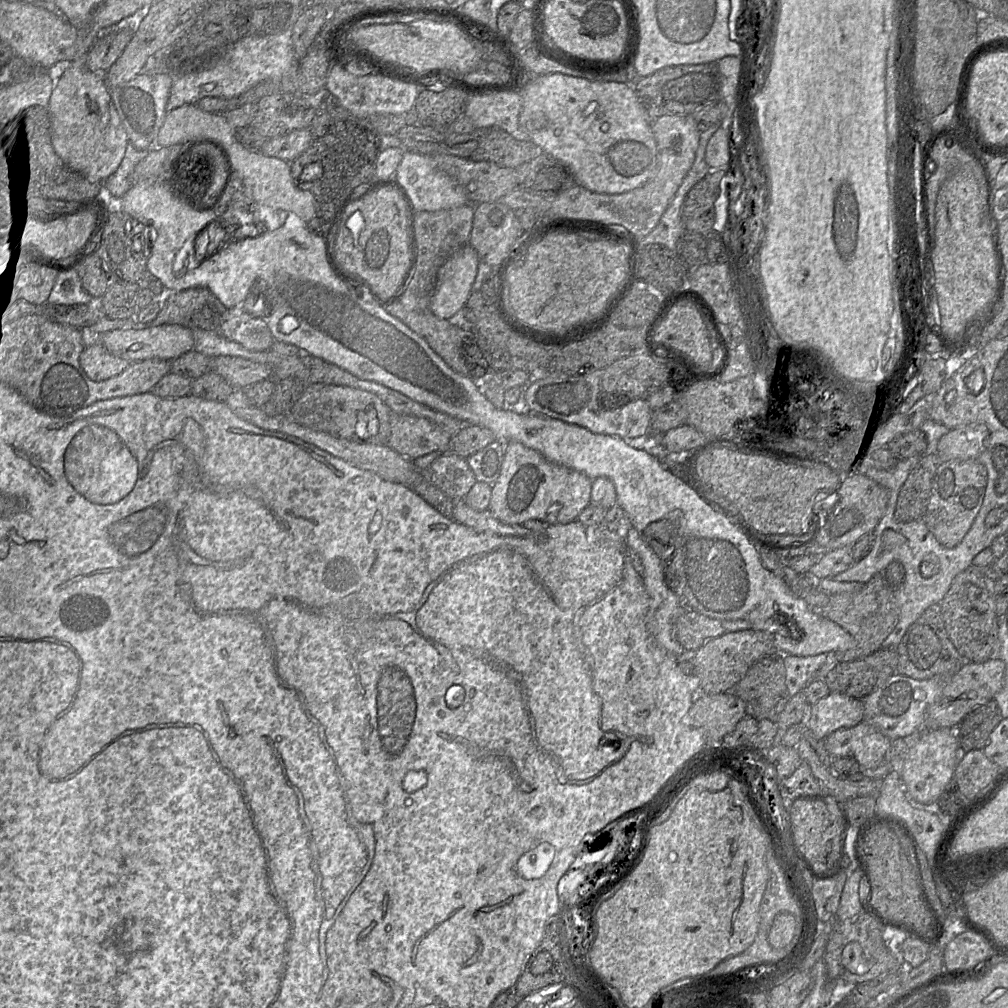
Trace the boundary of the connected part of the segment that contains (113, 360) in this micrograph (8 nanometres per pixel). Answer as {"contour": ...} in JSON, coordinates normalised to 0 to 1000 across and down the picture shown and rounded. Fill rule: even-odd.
{"contour":[[[100,340],[88,342],[79,352],[79,361],[86,373],[100,379],[122,370],[130,360],[111,352]]]}

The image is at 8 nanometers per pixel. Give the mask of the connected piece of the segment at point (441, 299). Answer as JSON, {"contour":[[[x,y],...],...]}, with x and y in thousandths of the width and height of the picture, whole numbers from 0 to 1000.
{"contour":[[[464,241],[452,248],[437,265],[425,308],[445,316],[457,308],[468,291],[476,260],[473,249]]]}

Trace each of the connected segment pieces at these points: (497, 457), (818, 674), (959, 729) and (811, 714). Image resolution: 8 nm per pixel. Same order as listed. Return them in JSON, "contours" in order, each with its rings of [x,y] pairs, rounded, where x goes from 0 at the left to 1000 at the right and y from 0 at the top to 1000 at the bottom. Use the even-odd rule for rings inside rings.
{"contours":[[[[491,437],[481,444],[463,453],[462,457],[473,477],[488,482],[496,471],[499,455],[500,439]]],[[[819,648],[806,651],[778,649],[780,681],[786,691],[796,686],[808,674],[818,674],[821,667],[833,657],[825,657]]],[[[986,693],[959,708],[947,723],[952,749],[964,744],[976,744],[982,728],[994,713]]],[[[834,688],[822,689],[803,700],[798,722],[803,723],[811,733],[818,733],[831,723],[844,722],[856,715],[857,701],[855,693],[847,693]]]]}

